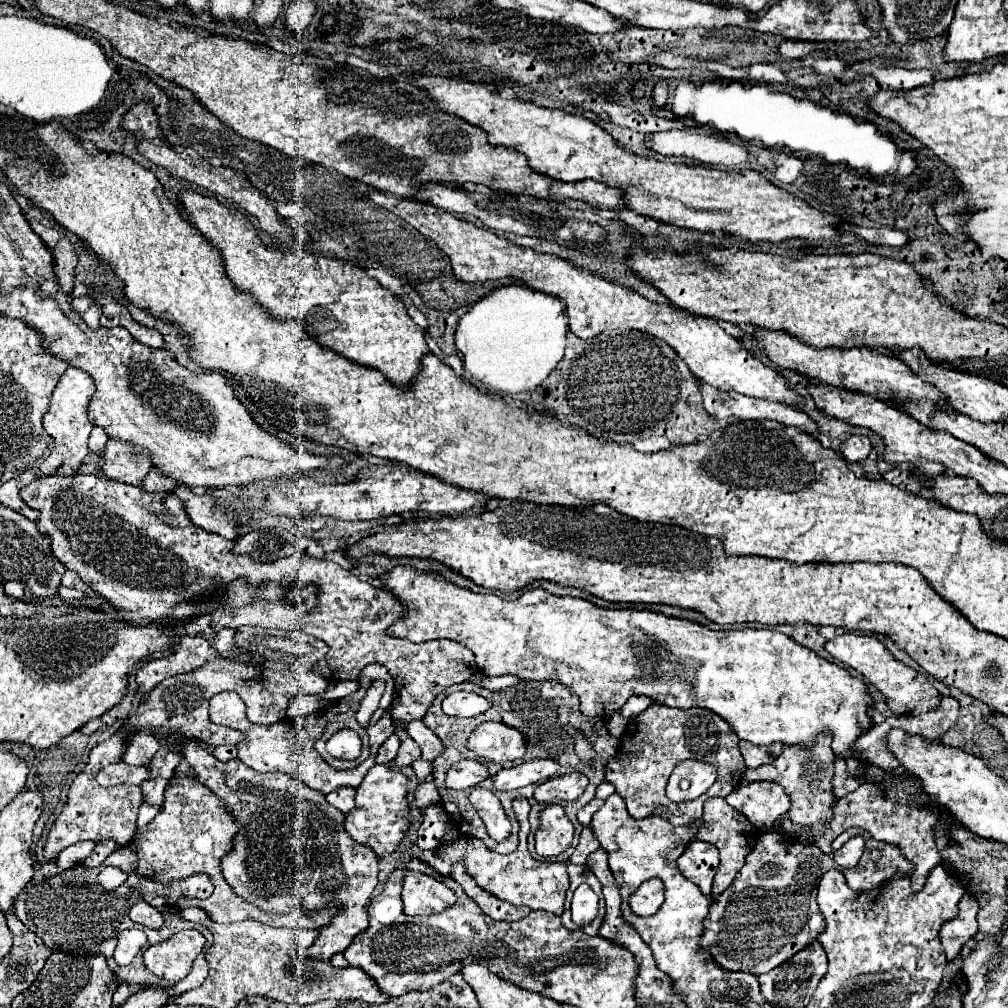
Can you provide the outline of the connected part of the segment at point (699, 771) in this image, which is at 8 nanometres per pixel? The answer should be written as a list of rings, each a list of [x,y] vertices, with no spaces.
[[[682,761],[670,775],[668,781],[668,797],[672,801],[680,799],[698,799],[706,793],[716,779],[716,771],[712,765],[702,761]]]

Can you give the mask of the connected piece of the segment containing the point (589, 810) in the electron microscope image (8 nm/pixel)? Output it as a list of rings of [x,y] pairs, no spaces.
[[[594,797],[586,807],[582,807],[580,811],[578,811],[577,818],[579,822],[584,826],[589,826],[594,813],[596,813],[596,809],[602,805],[604,801],[602,799],[598,799],[598,797]]]

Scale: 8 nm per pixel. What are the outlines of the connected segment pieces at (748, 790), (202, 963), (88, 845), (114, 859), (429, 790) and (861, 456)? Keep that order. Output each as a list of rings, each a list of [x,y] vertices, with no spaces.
[[[770,781],[748,783],[744,787],[740,785],[726,797],[726,801],[736,811],[740,811],[760,833],[766,833],[772,823],[790,809],[790,797],[786,791]]]
[[[200,953],[187,977],[176,983],[174,987],[170,987],[170,995],[176,997],[176,995],[180,995],[180,993],[184,993],[184,991],[188,991],[188,989],[200,987],[206,977],[208,977],[208,963],[206,963],[206,959],[204,959],[204,953]]]
[[[80,841],[76,845],[70,845],[64,851],[60,851],[60,855],[56,857],[56,865],[60,869],[70,869],[72,865],[84,863],[84,859],[92,853],[94,847],[96,847],[94,841]]]
[[[120,847],[116,849],[110,857],[108,857],[108,865],[114,865],[114,867],[120,867],[122,871],[132,871],[136,863],[136,855],[132,851],[128,851],[126,847]]]
[[[428,777],[426,783],[418,785],[418,791],[416,791],[416,805],[418,805],[420,813],[424,813],[424,809],[430,803],[440,803],[440,795],[438,795],[434,783],[432,783],[432,777]]]
[[[850,435],[840,445],[840,453],[842,453],[844,461],[848,461],[848,463],[864,461],[870,451],[872,451],[872,445],[870,445],[870,439],[866,435]]]

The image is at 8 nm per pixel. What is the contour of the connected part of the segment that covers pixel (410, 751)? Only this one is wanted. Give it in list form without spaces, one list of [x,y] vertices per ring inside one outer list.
[[[396,725],[396,735],[400,737],[402,743],[400,743],[400,751],[398,751],[396,759],[392,761],[392,765],[398,765],[398,767],[410,765],[414,759],[420,757],[420,747],[408,737],[408,733],[400,725]]]

